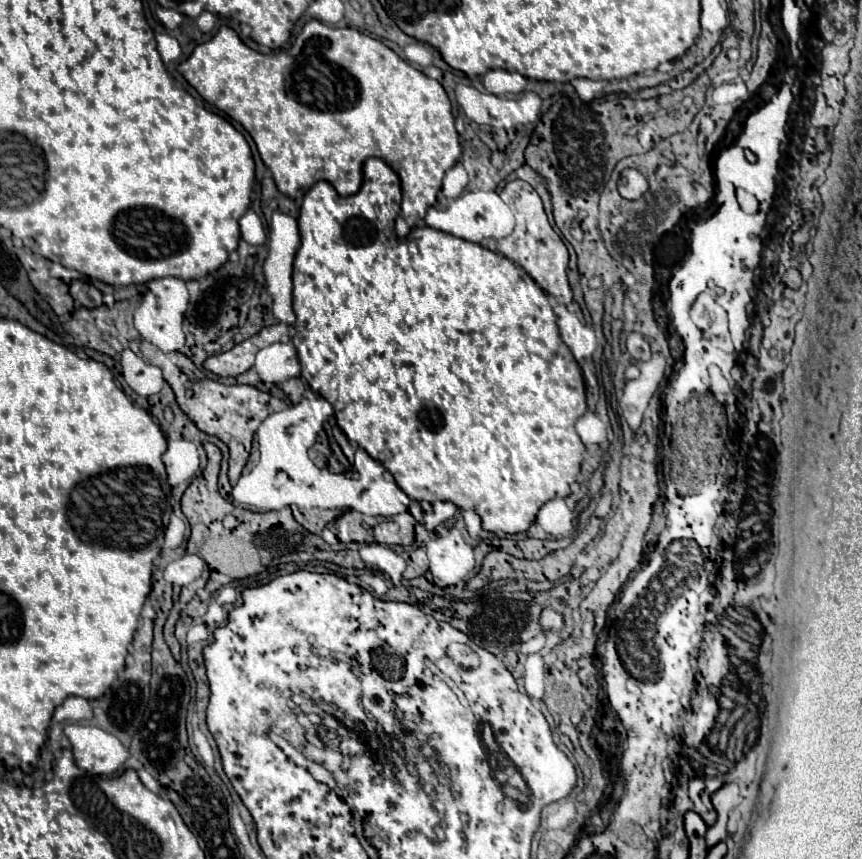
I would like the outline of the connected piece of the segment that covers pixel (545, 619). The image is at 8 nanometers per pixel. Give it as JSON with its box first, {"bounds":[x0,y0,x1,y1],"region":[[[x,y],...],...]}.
{"bounds":[541,608,564,630],"region":[[[545,608],[543,614],[541,614],[541,624],[547,628],[547,630],[561,630],[561,626],[564,626],[563,618],[559,612],[551,610],[551,608]]]}

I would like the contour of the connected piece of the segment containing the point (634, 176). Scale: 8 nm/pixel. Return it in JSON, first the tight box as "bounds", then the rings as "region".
{"bounds":[619,168,647,200],"region":[[[627,168],[625,172],[621,172],[619,178],[619,194],[625,200],[637,200],[647,192],[647,178],[633,168]]]}

